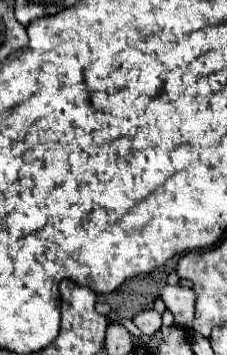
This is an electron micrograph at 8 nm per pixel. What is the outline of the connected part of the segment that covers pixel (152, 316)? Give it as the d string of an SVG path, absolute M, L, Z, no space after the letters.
M148 309L148 311L138 313L132 321L134 321L134 325L136 325L144 335L154 335L154 333L162 327L162 317L160 317L160 313L156 313L154 309Z

